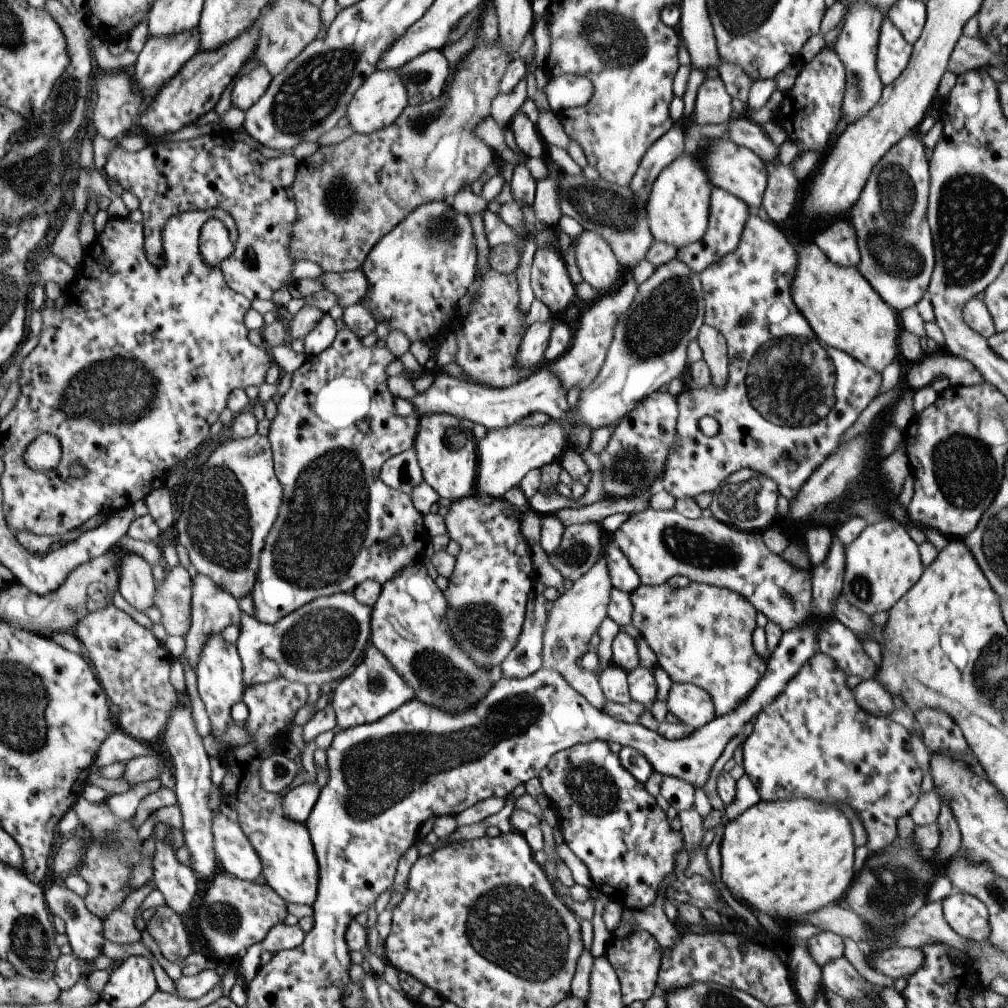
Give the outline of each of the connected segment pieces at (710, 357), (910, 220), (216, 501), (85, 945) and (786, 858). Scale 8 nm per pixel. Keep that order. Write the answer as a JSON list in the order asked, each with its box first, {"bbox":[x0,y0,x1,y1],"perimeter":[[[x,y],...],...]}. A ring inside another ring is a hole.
[{"bbox":[696,324,728,389],"perimeter":[[[703,324],[696,334],[696,341],[702,352],[702,359],[708,366],[710,382],[715,385],[715,388],[722,389],[728,381],[725,339],[716,328]]]},{"bbox":[847,132,934,312],"perimeter":[[[916,132],[907,134],[883,154],[847,214],[855,229],[860,254],[856,269],[896,312],[921,300],[934,265],[934,248],[926,219],[928,160],[921,137]]]},{"bbox":[173,432,282,600],"perimeter":[[[256,432],[247,438],[231,436],[196,469],[185,488],[181,512],[173,525],[177,542],[187,550],[197,573],[207,576],[215,586],[238,600],[250,592],[259,553],[282,503],[269,441]]]},{"bbox":[43,884,102,962],"perimeter":[[[55,884],[43,890],[43,898],[51,916],[63,921],[71,954],[85,962],[91,962],[102,954],[102,920],[85,908],[83,898],[66,887]]]},{"bbox":[720,798,853,926],"perimeter":[[[799,798],[759,801],[734,819],[726,820],[720,840],[720,881],[738,903],[763,912],[783,926],[792,916],[803,917],[843,898],[853,876],[853,837],[847,819],[834,806]]]}]

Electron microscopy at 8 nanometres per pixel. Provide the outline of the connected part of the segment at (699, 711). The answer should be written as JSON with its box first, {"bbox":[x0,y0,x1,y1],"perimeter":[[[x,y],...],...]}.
{"bbox":[664,683,715,731],"perimeter":[[[671,683],[664,701],[666,711],[693,731],[715,717],[707,692],[691,683]]]}

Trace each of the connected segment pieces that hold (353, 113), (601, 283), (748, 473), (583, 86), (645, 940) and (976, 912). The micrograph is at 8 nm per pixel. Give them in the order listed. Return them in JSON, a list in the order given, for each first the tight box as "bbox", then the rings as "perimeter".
[{"bbox":[344,69,407,134],"perimeter":[[[396,69],[373,71],[351,96],[344,116],[353,133],[369,134],[390,125],[407,105],[406,88]]]},{"bbox":[573,230,623,294],"perimeter":[[[586,230],[573,240],[574,259],[582,280],[598,294],[614,289],[621,280],[623,269],[609,245],[596,232]]]},{"bbox":[709,469,778,533],"perimeter":[[[739,469],[730,474],[712,493],[709,510],[712,517],[723,524],[748,533],[761,531],[777,520],[775,510],[778,496],[776,484],[766,476],[757,475],[751,469]]]},{"bbox":[541,73,592,114],"perimeter":[[[565,73],[543,80],[541,89],[549,108],[557,114],[563,109],[585,104],[592,95],[592,82],[584,76]]]},{"bbox":[604,929,662,1007],"perimeter":[[[635,929],[621,938],[612,936],[605,947],[604,955],[618,976],[620,997],[625,1007],[634,1000],[643,1002],[657,992],[656,980],[662,954],[660,946],[649,932]]]},{"bbox":[941,890,988,941],"perimeter":[[[955,890],[941,901],[942,915],[949,928],[968,941],[985,941],[988,912],[985,905],[974,896]]]}]

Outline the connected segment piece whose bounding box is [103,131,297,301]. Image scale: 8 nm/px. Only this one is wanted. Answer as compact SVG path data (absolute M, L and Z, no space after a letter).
M223 131L209 134L209 135L200 135L199 137L186 140L186 141L165 141L153 144L153 146L143 147L141 150L130 153L119 146L115 146L107 157L105 158L105 163L103 167L103 172L111 179L117 182L124 191L131 191L139 200L139 210L142 214L142 224L143 230L145 230L145 236L143 238L143 250L145 251L145 257L149 263L160 266L164 264L164 256L161 248L161 231L167 219L176 214L181 214L191 211L202 211L205 209L223 209L225 212L228 212L231 215L231 218L234 220L234 225L237 230L237 240L232 244L232 251L227 258L224 258L219 266L224 279L226 280L227 286L231 288L233 292L242 294L247 300L253 300L253 298L259 298L261 300L270 300L270 293L277 290L283 283L291 283L287 281L287 278L290 274L291 277L291 264L295 261L292 259L287 252L288 247L288 236L290 235L290 230L292 229L293 221L295 221L295 211L296 206L292 196L292 180L295 174L295 169L297 166L297 160L293 155L280 155L274 159L264 158L257 149L249 147L243 141L239 141L234 138L231 133L225 133Z

